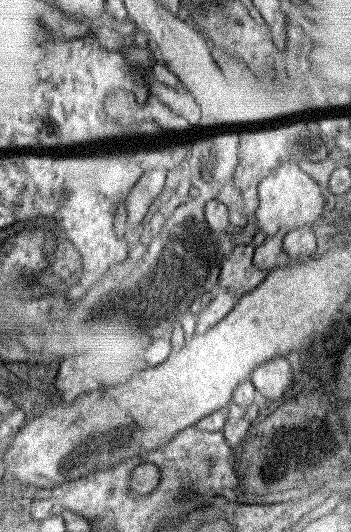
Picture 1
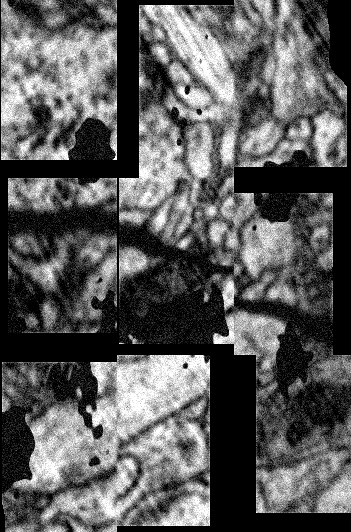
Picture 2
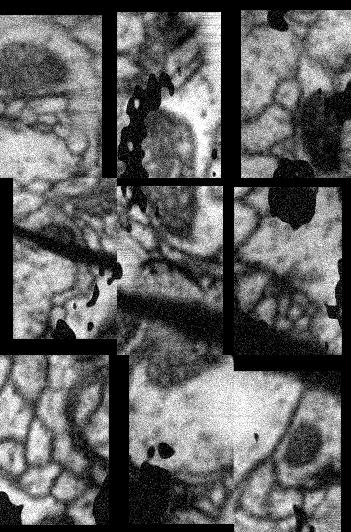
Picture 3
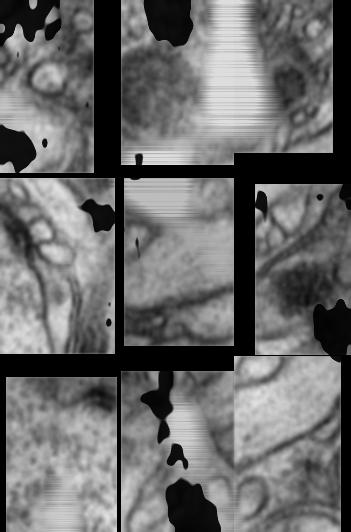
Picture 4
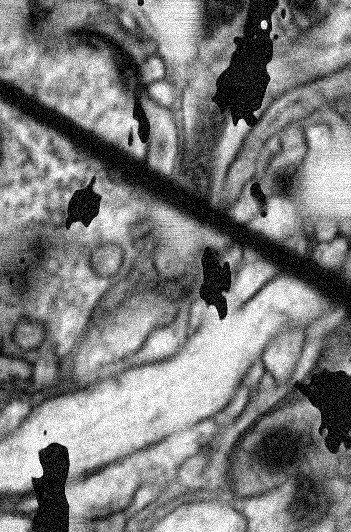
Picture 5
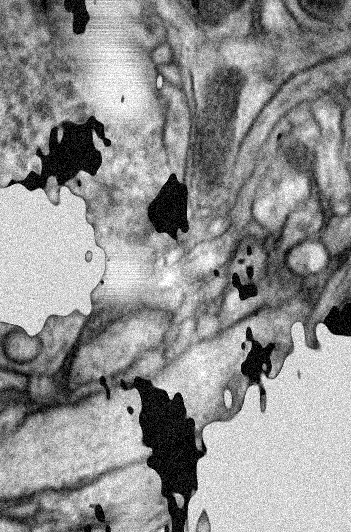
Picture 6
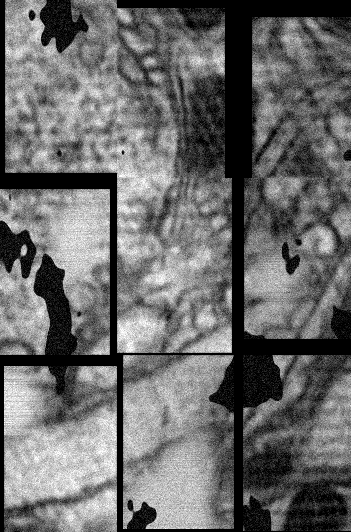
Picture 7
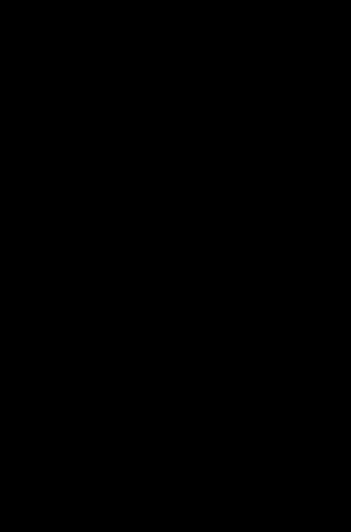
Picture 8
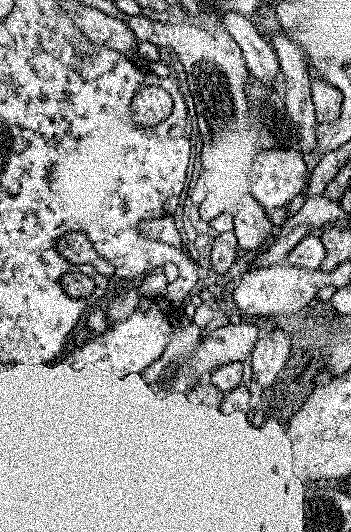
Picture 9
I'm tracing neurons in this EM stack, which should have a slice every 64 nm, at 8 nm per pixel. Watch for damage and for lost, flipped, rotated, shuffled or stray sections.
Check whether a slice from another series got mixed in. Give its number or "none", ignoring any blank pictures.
3

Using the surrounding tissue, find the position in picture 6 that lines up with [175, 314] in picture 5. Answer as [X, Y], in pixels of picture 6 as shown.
[162, 337]

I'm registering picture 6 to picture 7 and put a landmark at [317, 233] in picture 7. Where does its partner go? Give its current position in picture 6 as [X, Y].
[308, 249]

